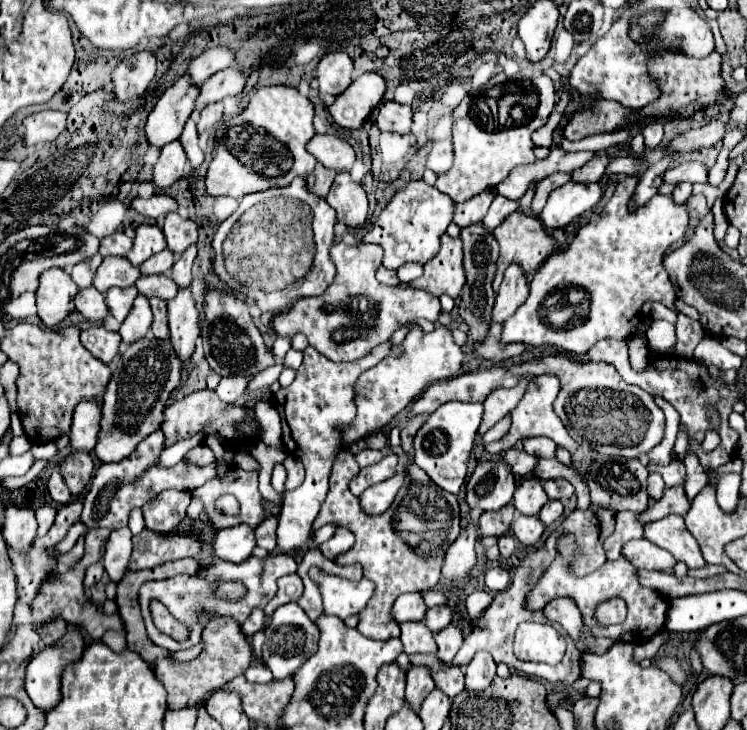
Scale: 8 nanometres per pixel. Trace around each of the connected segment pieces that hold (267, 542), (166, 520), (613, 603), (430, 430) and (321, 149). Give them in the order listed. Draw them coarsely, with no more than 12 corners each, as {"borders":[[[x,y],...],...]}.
{"borders":[[[268,516],[256,528],[258,546],[274,552],[276,516]],[[166,490],[144,504],[146,526],[172,532],[190,506],[190,492]],[[622,600],[598,604],[596,620],[604,624],[624,622]],[[446,402],[414,436],[414,464],[458,494],[482,404]],[[316,134],[306,148],[336,172],[350,170],[354,148],[332,134]]]}

